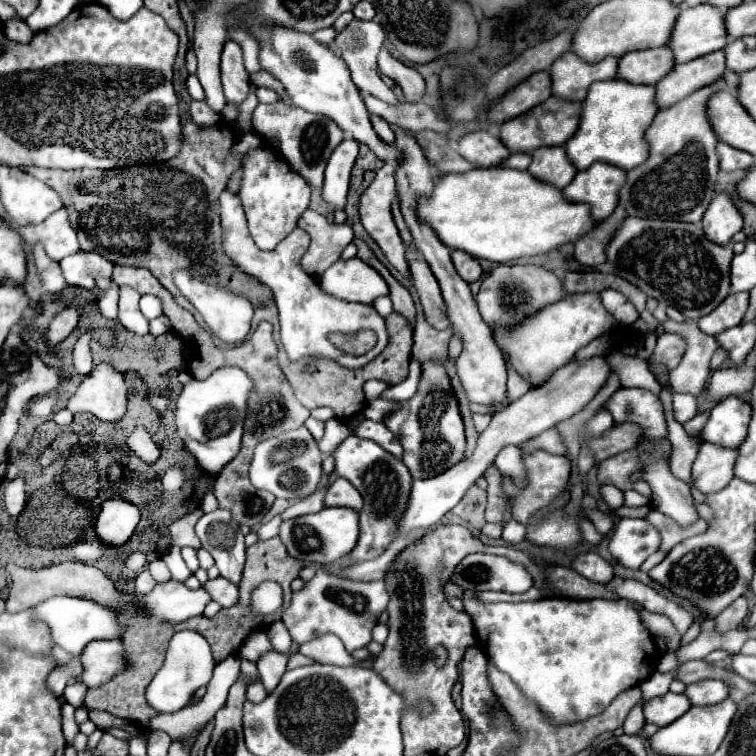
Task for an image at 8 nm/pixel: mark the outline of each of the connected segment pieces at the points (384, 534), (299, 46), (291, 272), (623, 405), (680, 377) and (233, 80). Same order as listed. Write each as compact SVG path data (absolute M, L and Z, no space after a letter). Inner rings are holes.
M356 435L346 437L336 447L332 457L336 463L336 475L348 479L364 497L364 509L360 511L360 541L356 543L356 549L352 549L352 553L348 553L348 555L354 561L376 559L384 553L384 549L394 539L396 521L400 519L398 515L406 507L410 485L412 485L410 471L400 459L392 457L378 443L368 441L368 439L360 439Z
M252 25L252 31L262 47L260 51L262 67L282 81L296 107L330 117L346 135L350 135L360 143L366 143L376 153L376 157L382 159L384 163L392 161L396 165L404 159L404 153L400 153L396 145L388 145L386 141L380 141L380 137L376 137L376 131L372 129L370 123L370 113L366 111L362 97L358 95L360 91L356 89L356 85L352 85L348 67L344 65L342 57L338 57L326 45L316 43L312 35L306 33L298 33L284 27L270 27L270 25L260 25L260 27Z
M228 191L222 193L220 219L222 219L220 225L222 225L224 253L236 263L236 267L242 273L256 277L260 283L264 283L266 287L272 289L276 305L278 305L278 313L280 313L280 339L282 339L282 345L284 345L284 349L292 361L318 357L318 359L336 361L336 363L344 365L346 369L358 369L358 367L364 367L366 363L370 363L374 357L380 355L380 351L388 343L384 317L380 317L372 305L348 303L348 301L336 299L336 297L320 291L316 279L300 267L300 257L304 255L304 251L310 245L308 233L304 233L302 229L296 229L288 235L288 239L284 239L276 247L276 251L260 251L248 233L240 199ZM364 329L372 329L378 335L378 343L374 345L374 349L370 349L362 357L344 355L326 339L328 333L354 335L354 333L364 331Z
M618 389L608 399L608 409L616 425L624 421L644 427L644 441L666 437L666 419L662 403L648 389Z
M668 319L664 331L676 333L686 341L686 351L676 369L670 371L670 383L680 393L700 395L706 387L710 375L710 357L720 347L712 335L706 335L698 329L696 321L676 323Z
M226 41L224 51L222 51L222 85L224 85L224 95L226 101L240 107L242 101L248 97L248 85L250 85L250 77L244 69L244 61L242 61L242 49L236 41Z

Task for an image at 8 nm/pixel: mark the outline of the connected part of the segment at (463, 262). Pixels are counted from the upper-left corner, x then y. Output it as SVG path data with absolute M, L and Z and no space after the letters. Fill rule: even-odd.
M452 251L452 263L454 263L456 273L458 273L466 283L476 281L476 279L478 279L478 273L482 273L480 263L478 263L474 257L470 257L468 253Z

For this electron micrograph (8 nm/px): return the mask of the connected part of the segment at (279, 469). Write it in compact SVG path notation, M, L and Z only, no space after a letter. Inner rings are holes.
M306 427L286 431L282 435L264 439L254 449L254 459L250 463L250 481L256 489L270 491L280 499L304 499L312 495L322 479L322 451L316 439Z

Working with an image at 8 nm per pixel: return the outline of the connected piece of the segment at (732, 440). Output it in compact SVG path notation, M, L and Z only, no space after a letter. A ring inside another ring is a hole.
M728 397L728 401L720 401L720 403L714 405L714 409L710 411L710 417L708 417L704 429L700 431L700 439L702 441L712 441L712 445L736 449L744 441L744 437L746 437L750 415L752 415L752 407L744 399Z

